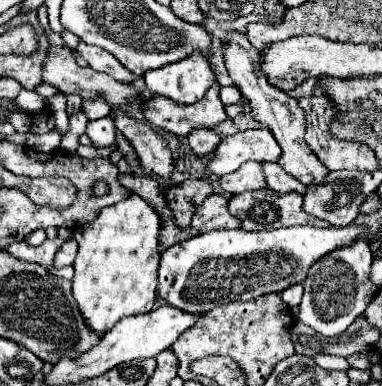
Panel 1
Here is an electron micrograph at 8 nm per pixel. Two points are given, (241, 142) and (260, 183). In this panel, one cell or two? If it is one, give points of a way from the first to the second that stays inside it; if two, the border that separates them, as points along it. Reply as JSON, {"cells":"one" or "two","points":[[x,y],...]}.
{"cells":"two","points":[[221,176],[234,173],[234,171],[237,171],[243,164],[246,164],[247,162],[263,162]]}

